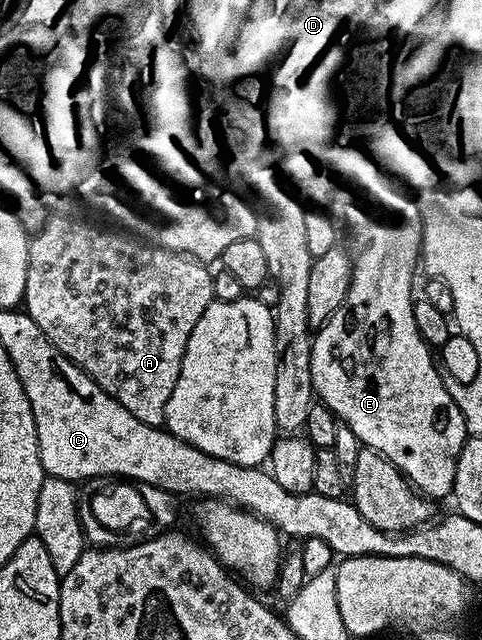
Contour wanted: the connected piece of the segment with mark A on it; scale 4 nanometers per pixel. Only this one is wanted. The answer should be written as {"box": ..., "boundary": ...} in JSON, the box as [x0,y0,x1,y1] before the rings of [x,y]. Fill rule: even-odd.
{"box":[23,215,215,426],"boundary":[[[50,215],[47,223],[43,223],[43,231],[32,234],[29,239],[29,250],[27,251],[27,287],[25,288],[25,300],[23,302],[24,312],[28,313],[31,319],[35,319],[35,327],[47,335],[47,339],[71,363],[75,363],[111,399],[123,403],[135,419],[139,419],[148,425],[160,426],[165,419],[165,408],[167,399],[171,399],[171,391],[175,391],[175,383],[179,379],[181,360],[187,351],[187,339],[191,339],[191,331],[195,331],[195,323],[199,323],[199,315],[207,311],[207,307],[215,300],[213,295],[213,273],[210,266],[204,261],[197,261],[194,257],[188,257],[185,253],[175,253],[170,249],[163,249],[160,245],[152,244],[136,235],[120,231],[116,233],[113,229],[100,229],[89,221],[80,221],[77,217],[57,217]]]}

